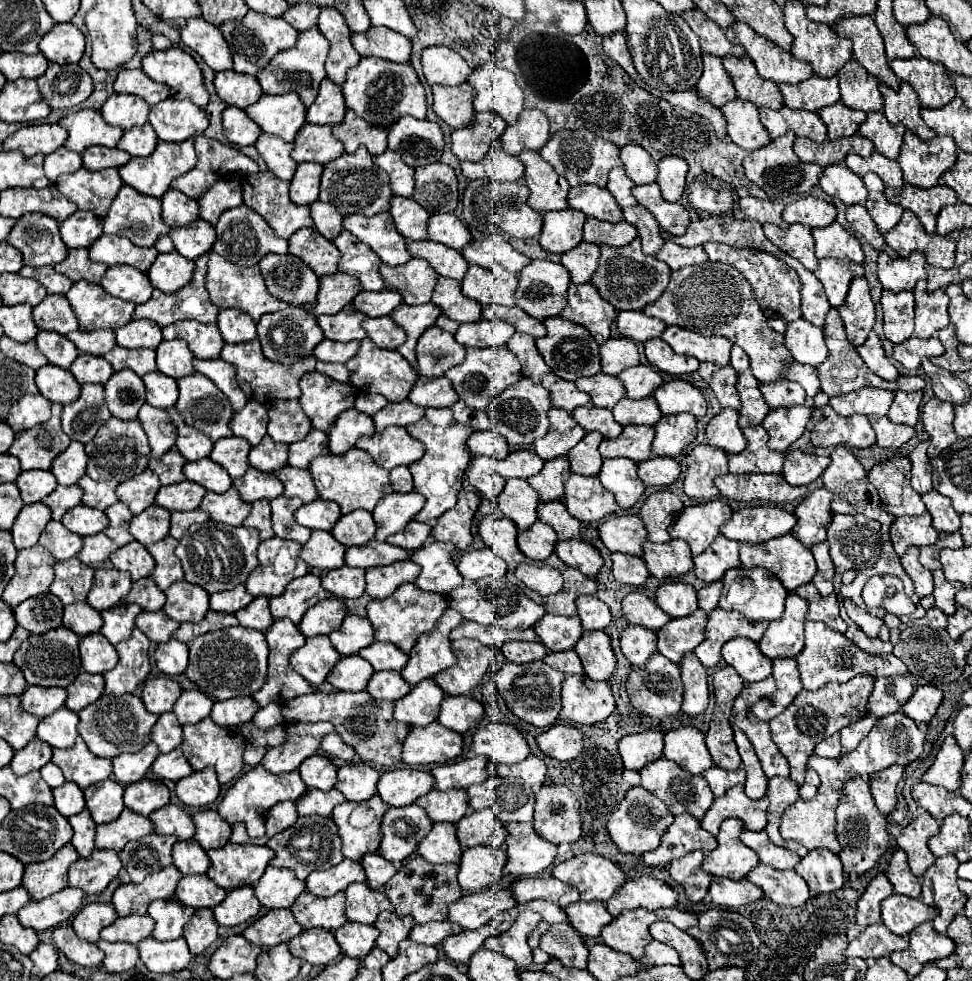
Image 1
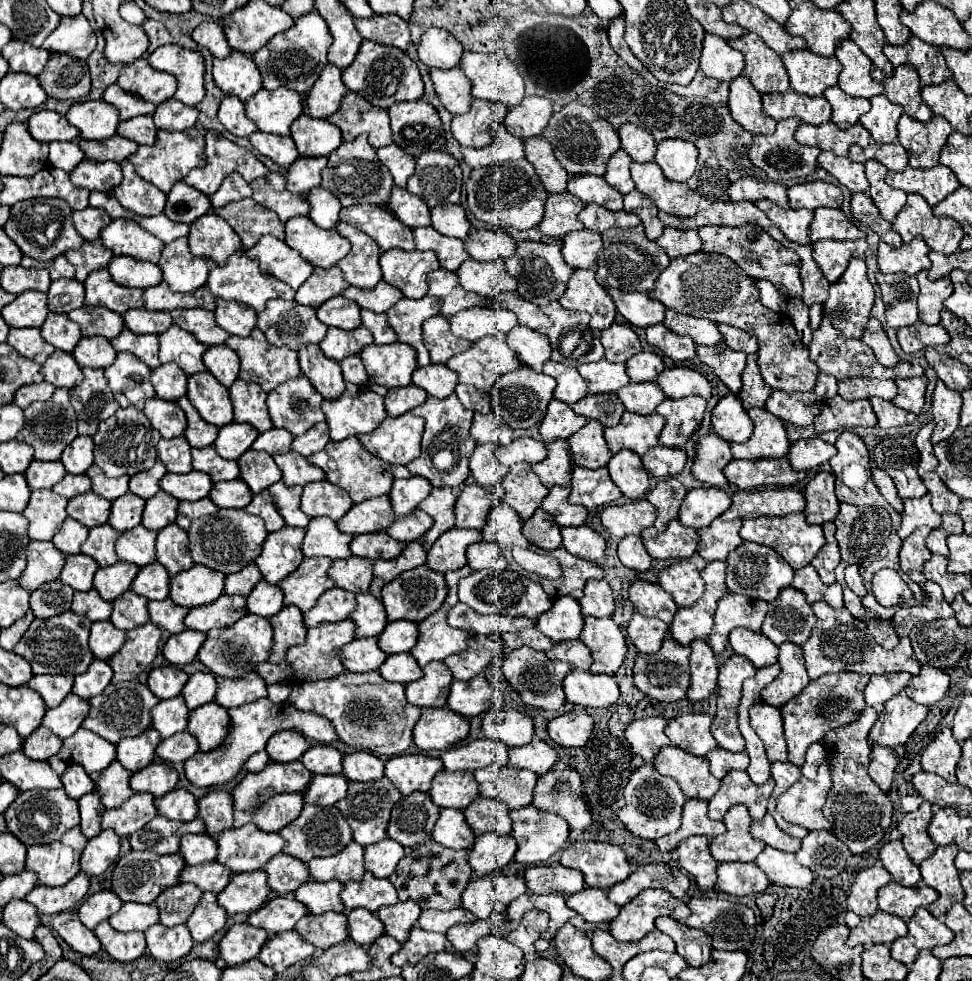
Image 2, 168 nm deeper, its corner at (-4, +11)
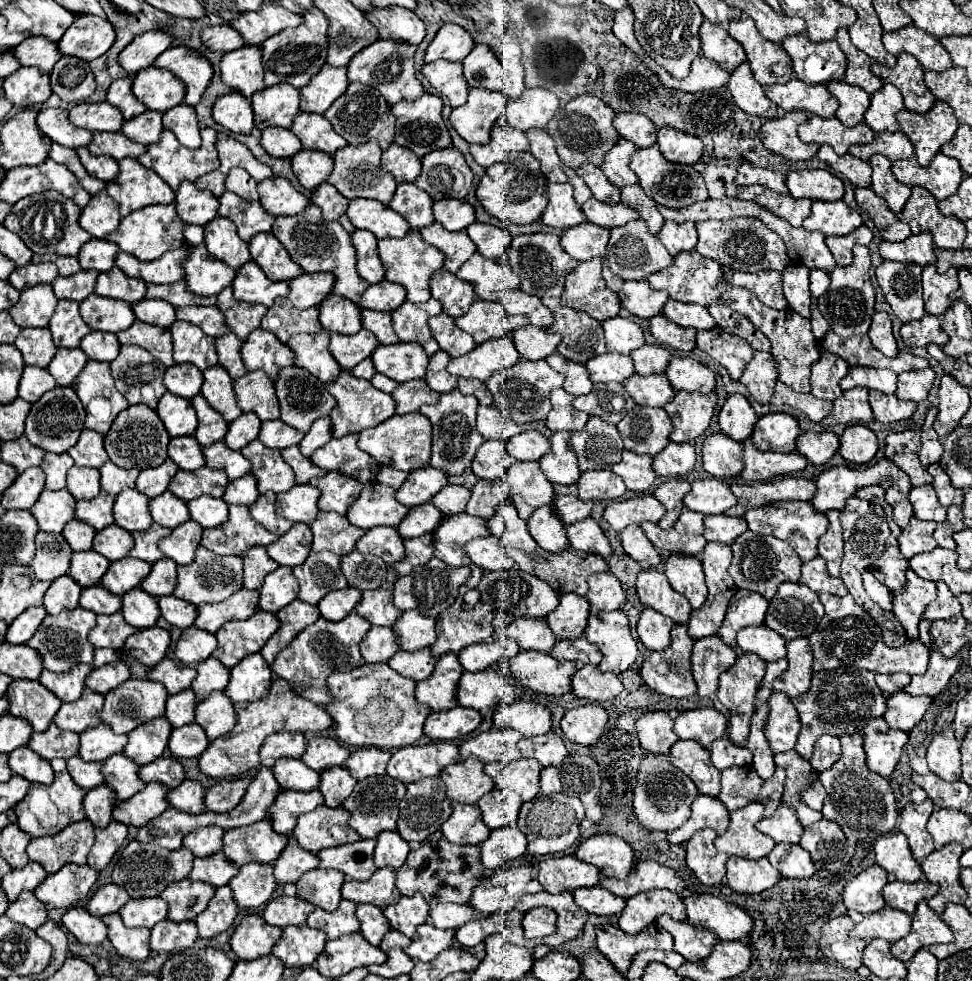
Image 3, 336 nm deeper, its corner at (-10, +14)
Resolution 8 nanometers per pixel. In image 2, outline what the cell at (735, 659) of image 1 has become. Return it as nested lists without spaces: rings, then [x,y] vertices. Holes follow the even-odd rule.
[[[734,628],[730,632],[730,646],[736,654],[746,656],[756,668],[776,664],[778,646],[772,644],[762,632]]]

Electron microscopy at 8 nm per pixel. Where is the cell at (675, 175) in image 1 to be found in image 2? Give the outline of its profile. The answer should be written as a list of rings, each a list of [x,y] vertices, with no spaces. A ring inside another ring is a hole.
[[[668,138],[656,144],[654,160],[662,168],[668,180],[686,182],[696,170],[698,148],[692,142],[684,142],[680,138]]]

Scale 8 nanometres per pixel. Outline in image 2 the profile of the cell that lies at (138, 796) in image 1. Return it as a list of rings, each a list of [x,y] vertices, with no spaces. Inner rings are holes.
[[[152,762],[150,766],[138,770],[130,778],[130,786],[134,792],[150,792],[154,796],[164,796],[166,792],[174,790],[178,782],[178,772],[170,764],[156,764]]]

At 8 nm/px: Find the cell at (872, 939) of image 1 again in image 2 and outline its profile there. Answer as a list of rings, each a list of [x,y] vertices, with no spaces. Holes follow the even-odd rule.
[[[876,912],[874,916],[862,918],[862,922],[852,928],[846,944],[856,946],[856,944],[892,944],[896,938],[906,936],[908,928],[902,918],[896,918],[892,914]]]

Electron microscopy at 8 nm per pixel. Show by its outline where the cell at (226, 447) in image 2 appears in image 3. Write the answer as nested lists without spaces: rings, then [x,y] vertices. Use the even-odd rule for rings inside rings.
[[[242,413],[238,419],[234,419],[228,425],[228,433],[224,437],[224,443],[230,449],[240,451],[242,447],[246,447],[250,441],[254,441],[258,437],[260,425],[262,425],[262,421],[254,413]]]

